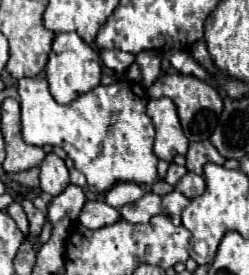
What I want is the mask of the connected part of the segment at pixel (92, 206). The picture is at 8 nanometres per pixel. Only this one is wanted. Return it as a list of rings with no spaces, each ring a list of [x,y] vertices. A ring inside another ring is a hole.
[[[87,201],[77,217],[77,221],[87,229],[99,229],[99,227],[111,225],[119,219],[121,219],[119,211],[103,201]]]

